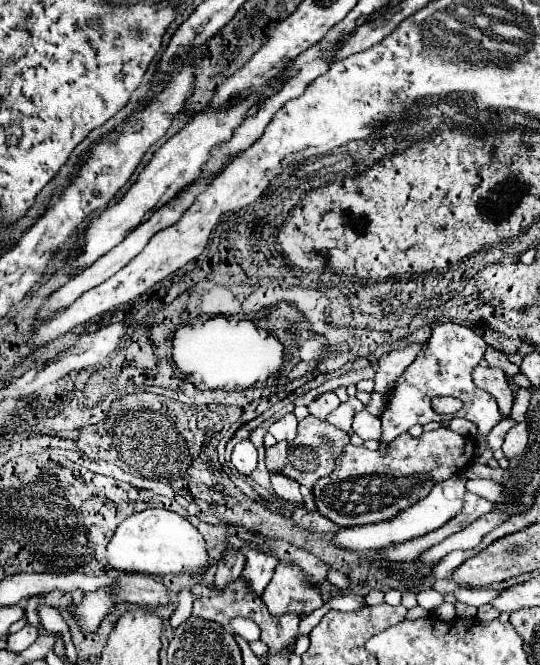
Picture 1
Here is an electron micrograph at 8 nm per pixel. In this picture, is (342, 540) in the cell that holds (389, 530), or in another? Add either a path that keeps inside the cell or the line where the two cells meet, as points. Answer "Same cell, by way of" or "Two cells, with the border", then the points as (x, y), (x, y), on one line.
Same cell, by way of (365, 536)

